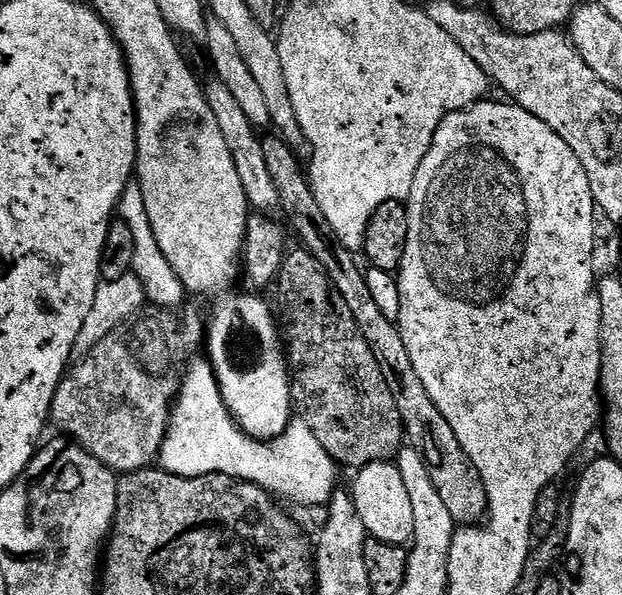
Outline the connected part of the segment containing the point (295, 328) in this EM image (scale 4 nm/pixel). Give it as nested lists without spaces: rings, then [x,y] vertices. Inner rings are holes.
[[[305,250],[288,252],[283,257],[278,275],[279,284],[278,328],[286,349],[292,378],[292,402],[299,419],[313,432],[336,463],[345,469],[359,470],[379,460],[391,461],[406,440],[403,418],[383,377],[383,369],[360,332],[350,307],[334,289],[323,265]]]

